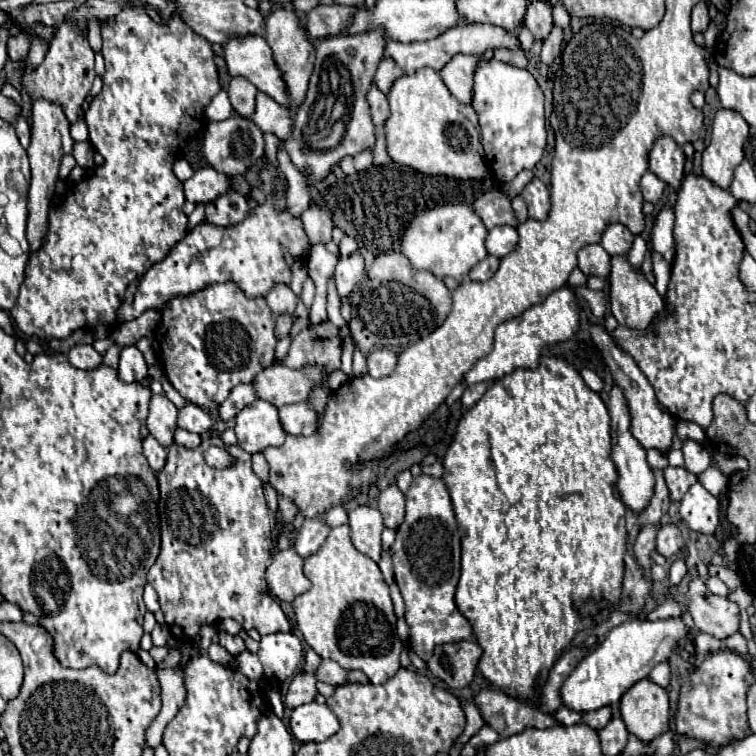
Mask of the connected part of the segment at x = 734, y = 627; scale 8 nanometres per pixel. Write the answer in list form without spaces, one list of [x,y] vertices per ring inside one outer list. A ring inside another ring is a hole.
[[[691,570],[687,610],[691,612],[699,632],[727,638],[739,630],[739,606],[723,596],[713,596],[697,570]]]

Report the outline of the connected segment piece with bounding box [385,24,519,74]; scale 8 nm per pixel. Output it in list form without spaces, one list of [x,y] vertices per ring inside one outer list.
[[[465,24],[465,26],[457,26],[457,28],[449,28],[449,32],[443,32],[441,36],[433,38],[433,40],[425,40],[425,42],[413,42],[413,44],[403,44],[403,42],[395,42],[395,40],[387,40],[385,44],[385,56],[393,58],[405,74],[413,74],[419,68],[433,68],[433,70],[441,70],[455,54],[475,54],[481,56],[487,48],[517,48],[519,40],[507,32],[501,26],[491,26],[491,24]]]

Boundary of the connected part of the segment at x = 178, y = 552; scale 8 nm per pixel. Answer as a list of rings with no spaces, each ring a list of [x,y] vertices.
[[[209,436],[207,448],[209,446],[225,448],[233,456],[231,466],[221,470],[211,468],[203,458],[205,446],[189,450],[173,444],[169,448],[165,468],[157,474],[161,488],[161,552],[147,572],[147,582],[155,588],[165,622],[179,644],[195,642],[201,626],[215,626],[225,618],[233,618],[243,630],[255,628],[261,636],[289,632],[291,624],[279,602],[269,594],[269,586],[265,582],[265,570],[271,564],[271,546],[275,542],[275,514],[267,506],[263,482],[251,470],[251,454],[241,446],[225,446],[219,436]]]

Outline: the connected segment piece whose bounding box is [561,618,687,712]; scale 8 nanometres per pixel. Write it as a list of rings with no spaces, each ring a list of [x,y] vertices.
[[[681,618],[665,620],[629,620],[619,628],[613,628],[605,640],[573,670],[561,688],[563,704],[575,712],[585,712],[585,708],[601,708],[601,704],[617,704],[619,698],[637,682],[643,680],[651,668],[665,662],[675,652],[679,640],[687,634]]]

